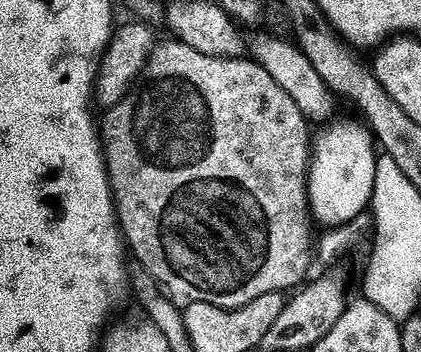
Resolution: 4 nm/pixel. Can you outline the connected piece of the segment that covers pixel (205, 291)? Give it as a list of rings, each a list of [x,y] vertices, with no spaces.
[[[177,40],[169,41],[157,41],[153,45],[152,53],[148,55],[148,61],[144,64],[142,77],[133,85],[128,93],[120,95],[119,98],[115,99],[107,107],[107,110],[109,109],[108,114],[105,116],[104,122],[102,118],[98,126],[98,137],[104,151],[104,166],[108,169],[108,183],[112,189],[112,201],[116,203],[116,217],[120,223],[120,233],[124,235],[124,241],[131,257],[133,254],[144,265],[144,274],[154,279],[156,285],[168,295],[169,300],[175,306],[181,308],[189,306],[192,302],[205,302],[206,304],[214,304],[218,308],[233,310],[242,304],[250,304],[250,300],[258,300],[258,296],[266,296],[266,292],[288,292],[293,288],[299,287],[309,277],[308,257],[313,257],[314,254],[314,236],[312,240],[312,226],[314,227],[314,222],[310,217],[308,209],[308,164],[310,161],[310,134],[308,138],[310,123],[308,119],[300,111],[298,104],[294,104],[294,100],[290,100],[290,96],[286,92],[282,92],[282,88],[278,88],[278,84],[274,84],[274,76],[270,76],[270,72],[266,72],[266,68],[262,68],[258,63],[253,62],[251,57],[219,58],[218,56],[198,52],[197,48],[192,48],[184,42]]]

